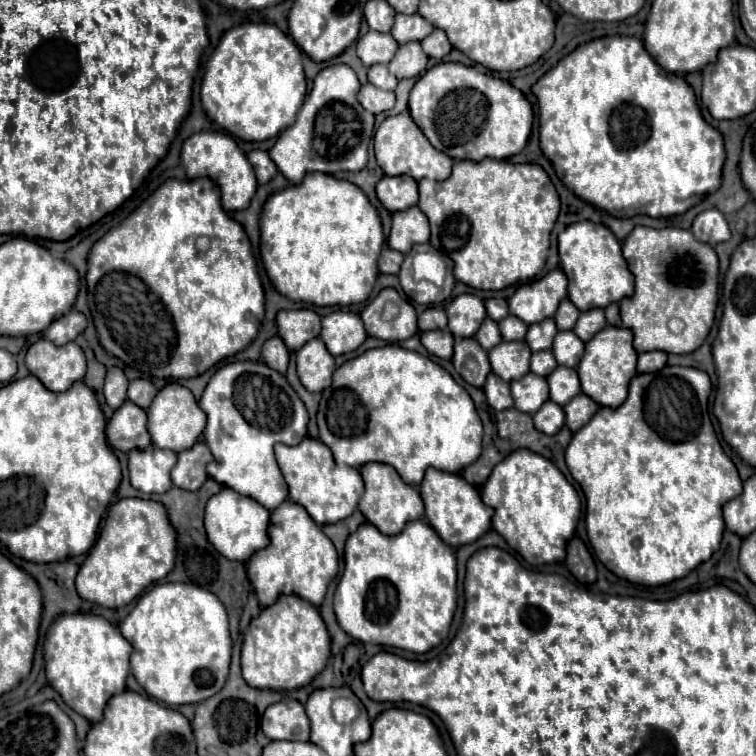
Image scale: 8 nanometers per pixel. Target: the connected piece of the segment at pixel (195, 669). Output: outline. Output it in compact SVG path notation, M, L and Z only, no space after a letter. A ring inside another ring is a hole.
M159 583L137 601L119 629L133 645L133 675L151 697L167 705L199 703L225 685L231 635L227 611L211 591L187 583Z

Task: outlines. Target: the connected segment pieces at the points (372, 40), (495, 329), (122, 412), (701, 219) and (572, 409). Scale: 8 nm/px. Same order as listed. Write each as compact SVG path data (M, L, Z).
M369 31L357 41L357 55L367 67L371 67L375 63L389 63L397 47L399 43L389 33Z
M489 317L483 321L483 327L477 331L475 339L479 339L479 343L481 343L481 347L483 347L485 351L489 351L491 347L495 347L497 343L503 341L501 331L499 331L499 325L497 325L493 319L489 319Z
M131 401L123 403L107 423L107 441L111 447L121 451L149 447L151 437L147 431L147 411Z
M707 209L707 211L701 211L695 221L693 221L693 227L691 227L695 239L707 243L707 245L717 245L717 243L723 243L731 237L729 233L729 225L725 221L725 217L717 211L717 209Z
M585 393L575 395L575 399L571 399L563 409L565 409L565 425L571 427L571 431L577 431L579 427L583 427L583 423L587 423L591 419L591 415L597 411L597 403L587 397Z

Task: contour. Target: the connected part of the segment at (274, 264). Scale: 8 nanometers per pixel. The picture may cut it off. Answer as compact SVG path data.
M307 173L297 185L287 185L269 195L261 211L261 259L275 289L293 299L317 307L363 303L379 275L377 257L385 243L381 217L367 195L353 183L327 173Z

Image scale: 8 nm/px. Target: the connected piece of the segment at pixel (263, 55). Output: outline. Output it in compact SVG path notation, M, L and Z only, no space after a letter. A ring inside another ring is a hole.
M243 23L225 31L201 81L201 103L207 117L245 141L265 141L291 127L305 95L301 49L273 23Z

